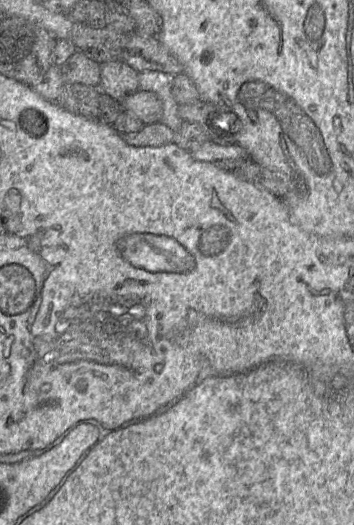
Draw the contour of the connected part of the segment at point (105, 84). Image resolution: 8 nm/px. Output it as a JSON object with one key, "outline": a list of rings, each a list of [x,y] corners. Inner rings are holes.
{"outline":[[[122,61],[104,62],[101,65],[99,89],[118,102],[139,90],[138,72]]]}

